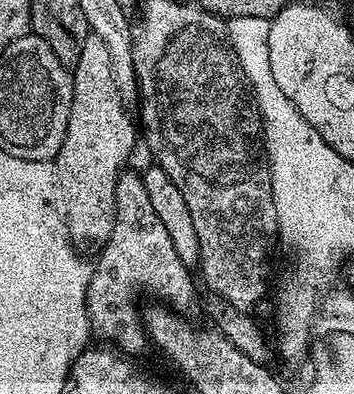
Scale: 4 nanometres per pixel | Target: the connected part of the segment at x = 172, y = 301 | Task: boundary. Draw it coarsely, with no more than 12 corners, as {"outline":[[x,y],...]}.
{"outline":[[121,173],[114,232],[86,292],[91,333],[146,347],[140,294],[185,312],[178,260],[143,177]]}

